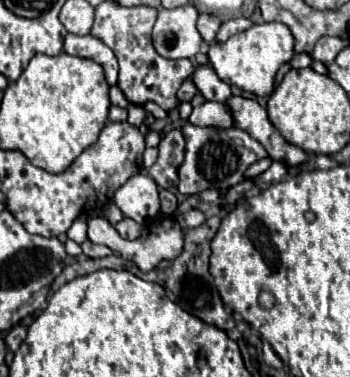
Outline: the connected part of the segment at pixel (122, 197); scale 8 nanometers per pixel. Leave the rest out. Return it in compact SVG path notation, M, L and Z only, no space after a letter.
M139 171L115 191L113 201L125 217L145 223L159 213L159 187L147 173Z

